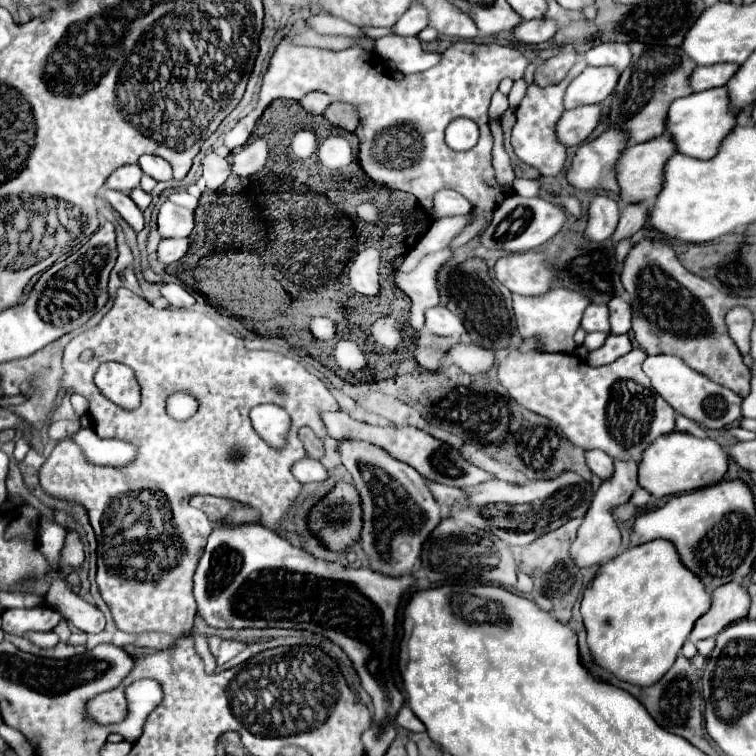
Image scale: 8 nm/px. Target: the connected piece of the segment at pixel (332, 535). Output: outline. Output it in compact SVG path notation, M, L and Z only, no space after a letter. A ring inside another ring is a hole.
M337 482L327 496L323 496L311 510L309 530L311 534L331 552L349 552L353 544L359 542L363 528L363 512L359 502L359 492L349 482Z

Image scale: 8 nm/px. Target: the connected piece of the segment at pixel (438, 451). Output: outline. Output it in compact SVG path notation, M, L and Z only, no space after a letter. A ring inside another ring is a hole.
M337 410L337 412L321 412L321 420L325 422L325 426L329 428L331 436L335 440L343 440L343 438L363 438L371 444L379 444L381 448L385 448L387 452L391 452L391 456L403 460L405 464L413 466L423 478L427 480L433 480L433 482L439 482L439 484L445 484L445 486L455 486L455 488L463 488L463 486L477 486L477 484L483 484L483 482L489 482L493 480L495 476L491 472L485 472L483 468L467 462L463 458L463 454L449 446L447 442L415 428L415 426L401 426L401 428L395 428L395 426L371 426L371 424L365 424L365 422L359 422L359 420L353 420L349 414Z

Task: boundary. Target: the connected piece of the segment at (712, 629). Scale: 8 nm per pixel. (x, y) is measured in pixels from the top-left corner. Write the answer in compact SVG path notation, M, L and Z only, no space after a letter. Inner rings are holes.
M731 582L715 588L713 604L709 612L695 622L695 628L691 630L689 640L699 642L705 638L717 636L725 626L737 620L743 620L747 616L749 602L751 602L749 594L745 586L741 586L739 582Z

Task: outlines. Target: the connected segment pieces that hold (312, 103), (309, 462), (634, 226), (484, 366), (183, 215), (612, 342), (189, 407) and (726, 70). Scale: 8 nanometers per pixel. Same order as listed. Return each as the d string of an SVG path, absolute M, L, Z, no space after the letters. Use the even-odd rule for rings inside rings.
M309 92L303 100L301 106L309 112L309 114L323 114L327 110L327 104L331 104L331 96L321 94L321 92Z
M309 456L301 458L299 462L295 462L295 464L291 466L291 472L293 472L293 476L295 476L301 484L321 482L321 480L327 478L327 470L321 466L321 462L315 460L315 458L309 458Z
M635 204L635 206L623 206L619 226L613 234L613 244L619 244L625 238L631 238L637 230L643 228L647 220L647 206L645 204Z
M455 344L447 350L447 358L459 366L461 370L469 372L469 374L479 374L479 372L487 372L493 362L495 362L495 356L491 350L487 348L481 348L477 344Z
M167 200L159 208L157 226L163 238L187 238L193 230L193 212Z
M609 334L605 344L593 352L589 352L587 356L587 364L591 366L605 366L605 364L611 364L615 362L619 356L627 354L631 350L631 338L627 334L621 334L621 336L615 336L615 334Z
M173 392L166 401L166 411L177 420L187 420L199 410L197 404L199 402L189 392Z
M713 64L707 68L695 68L695 72L689 78L689 86L693 92L725 86L737 68L737 64Z

